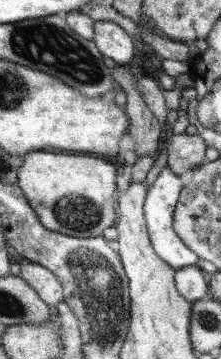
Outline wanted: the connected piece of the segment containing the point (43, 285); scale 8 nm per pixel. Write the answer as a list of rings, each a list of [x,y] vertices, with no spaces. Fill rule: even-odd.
[[[21,258],[17,264],[17,274],[46,304],[55,306],[59,301],[63,301],[64,288],[58,283],[57,276],[48,268]]]

